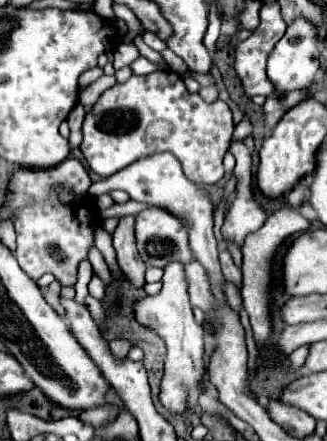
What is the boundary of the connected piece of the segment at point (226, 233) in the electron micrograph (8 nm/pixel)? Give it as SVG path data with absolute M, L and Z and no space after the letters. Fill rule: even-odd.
M232 142L232 152L236 156L236 196L230 204L230 210L222 224L222 236L226 242L234 242L242 248L244 238L258 230L266 218L268 212L262 208L262 204L254 198L252 190L252 158L248 148L242 142Z

